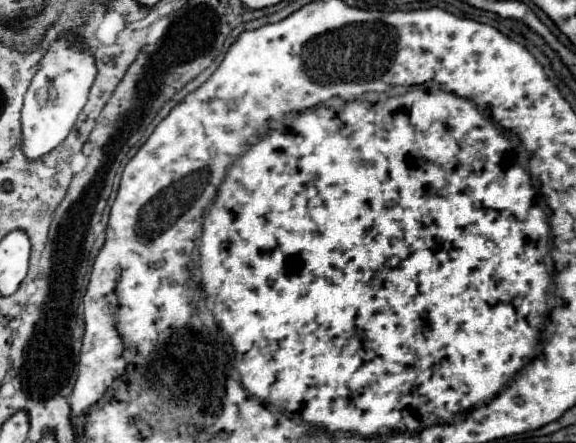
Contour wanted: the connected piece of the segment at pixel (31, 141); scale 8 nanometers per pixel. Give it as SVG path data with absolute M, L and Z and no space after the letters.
M66 37L52 43L50 51L40 61L40 71L34 75L32 85L24 97L22 107L22 155L28 161L40 159L56 149L72 131L78 113L88 101L88 91L96 79L96 65L92 53L82 53Z

